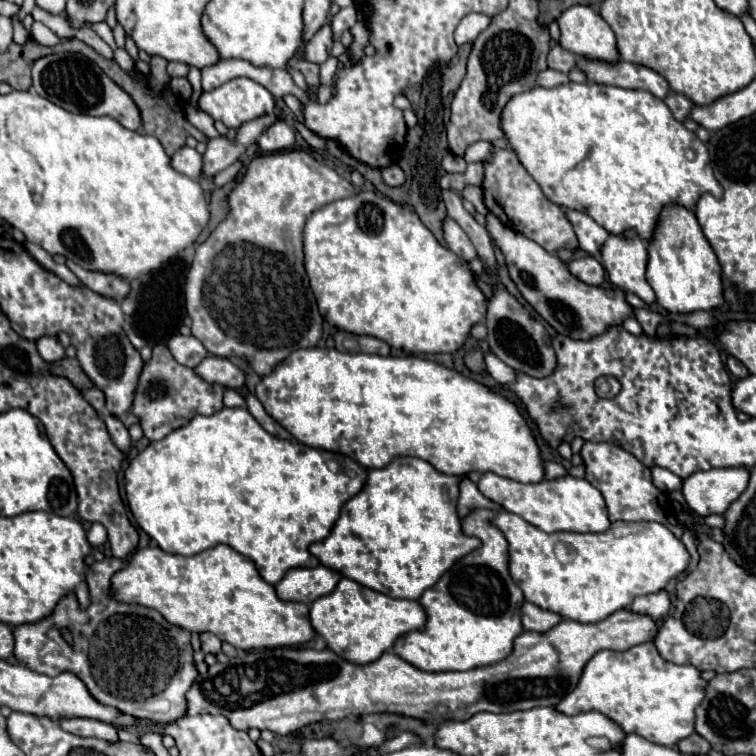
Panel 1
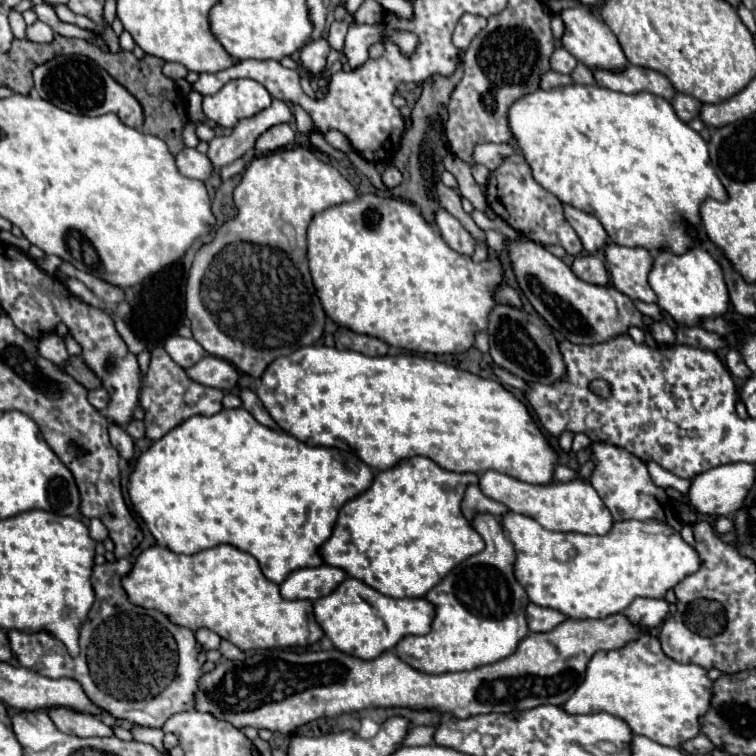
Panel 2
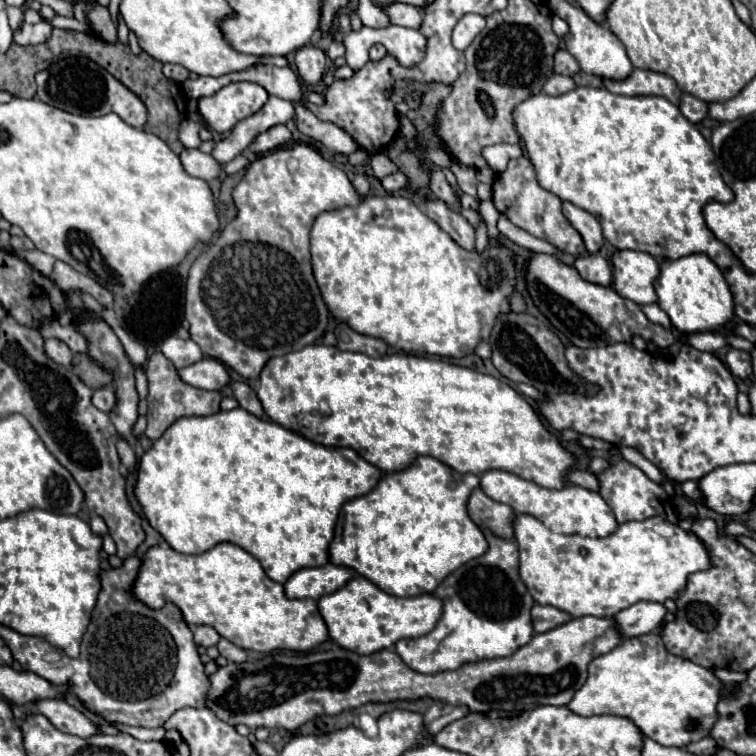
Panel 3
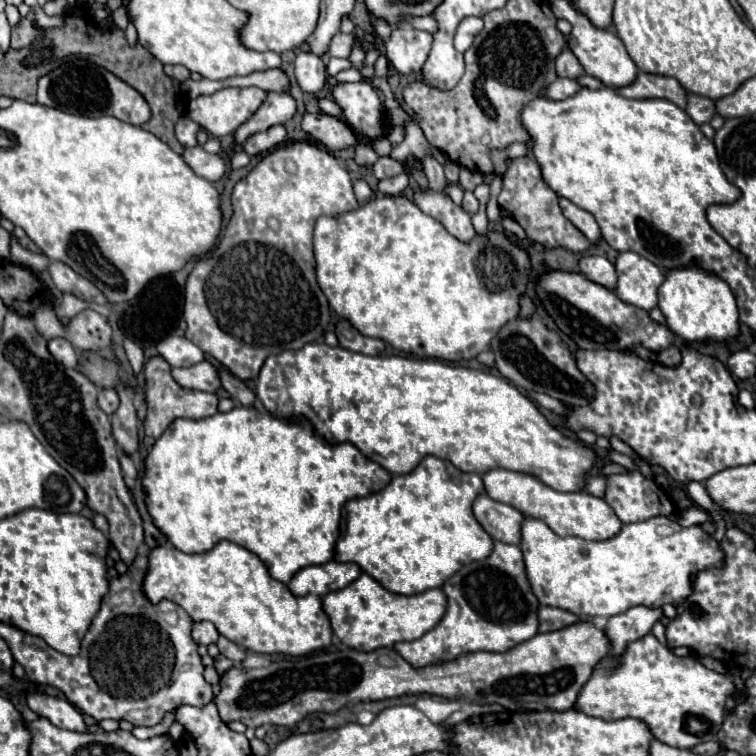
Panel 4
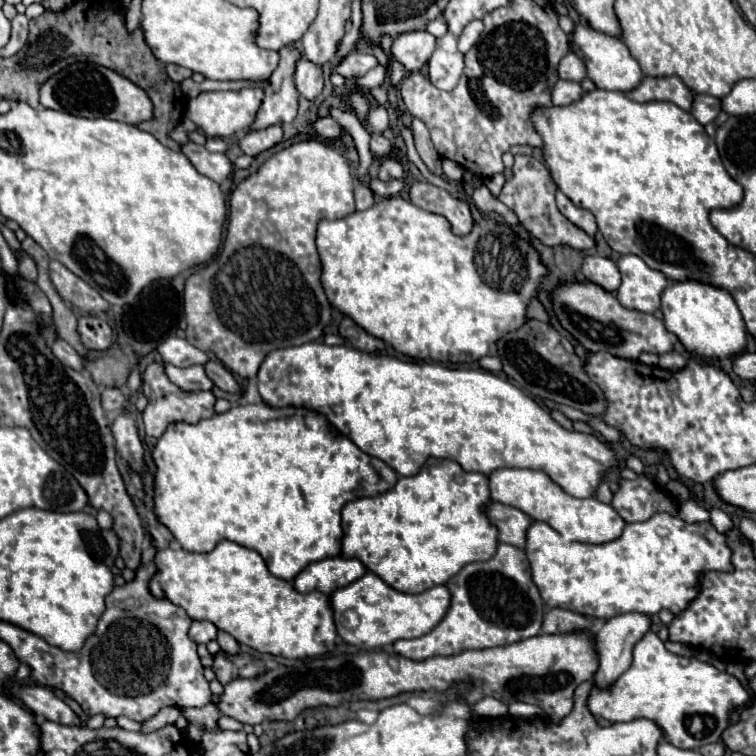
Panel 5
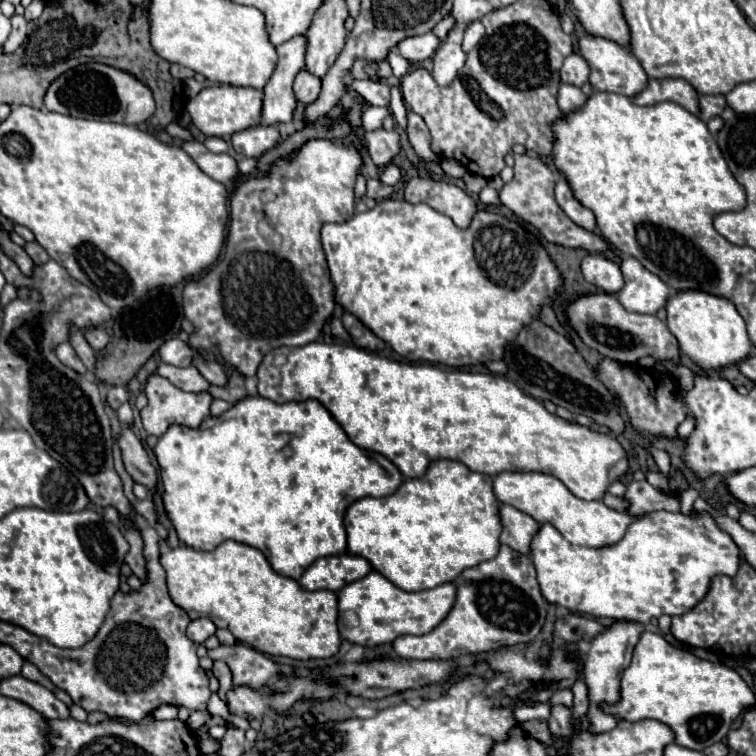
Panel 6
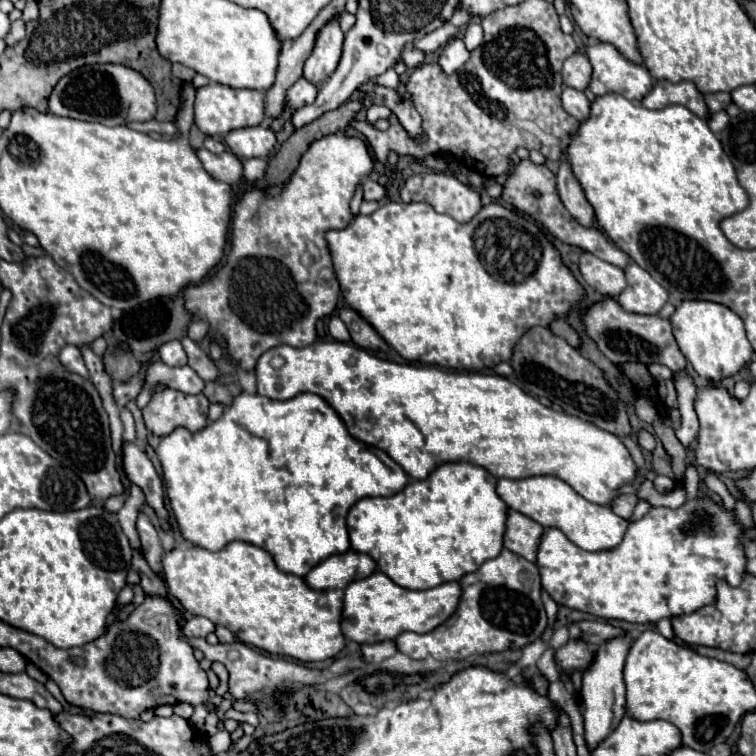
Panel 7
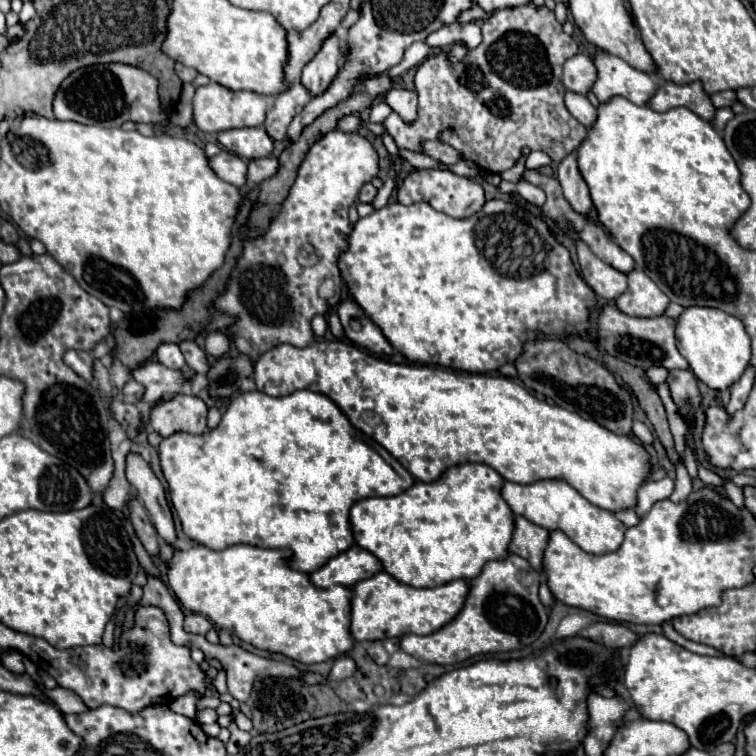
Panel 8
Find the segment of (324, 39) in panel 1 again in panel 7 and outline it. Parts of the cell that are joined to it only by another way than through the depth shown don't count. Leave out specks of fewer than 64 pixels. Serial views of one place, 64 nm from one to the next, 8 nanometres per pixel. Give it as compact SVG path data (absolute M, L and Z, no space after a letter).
M300 78L292 88L288 88L286 92L286 100L284 100L284 112L276 118L270 118L270 128L272 132L280 132L284 122L292 118L292 114L296 110L300 110L306 104L312 104L312 100L316 100L316 86L304 78Z

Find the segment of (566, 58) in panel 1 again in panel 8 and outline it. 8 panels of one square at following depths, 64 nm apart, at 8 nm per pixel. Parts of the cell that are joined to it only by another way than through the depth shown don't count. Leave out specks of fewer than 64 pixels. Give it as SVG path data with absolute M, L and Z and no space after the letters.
M576 54L564 64L564 86L576 94L588 94L596 82L596 66L588 56Z

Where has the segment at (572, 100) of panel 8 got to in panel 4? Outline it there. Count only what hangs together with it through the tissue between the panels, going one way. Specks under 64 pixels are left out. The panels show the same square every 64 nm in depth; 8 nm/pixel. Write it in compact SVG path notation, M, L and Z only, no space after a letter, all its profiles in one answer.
M558 78L548 86L548 98L550 100L566 100L568 96L574 96L580 90L580 84L570 78Z

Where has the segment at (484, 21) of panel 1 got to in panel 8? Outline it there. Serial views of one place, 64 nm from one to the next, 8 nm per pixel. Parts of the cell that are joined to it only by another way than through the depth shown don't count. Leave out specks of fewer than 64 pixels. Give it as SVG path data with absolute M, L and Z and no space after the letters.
M468 22L462 24L462 44L466 48L476 48L482 42L482 32L480 32L480 24L478 22Z

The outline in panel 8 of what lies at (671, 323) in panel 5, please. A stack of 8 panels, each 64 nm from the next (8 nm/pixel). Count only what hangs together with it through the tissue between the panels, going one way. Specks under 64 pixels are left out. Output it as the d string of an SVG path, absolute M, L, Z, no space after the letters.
M686 308L678 318L676 326L676 344L680 354L688 360L690 370L712 390L728 390L740 380L748 362L750 362L750 336L744 330L744 324L716 308Z

